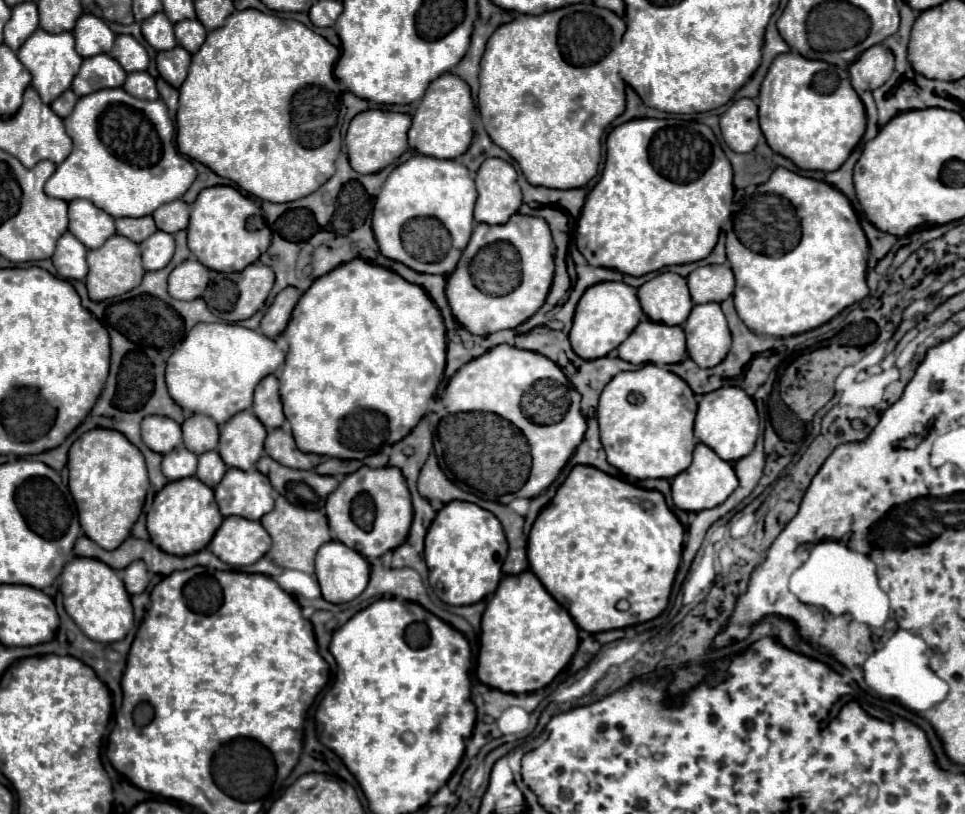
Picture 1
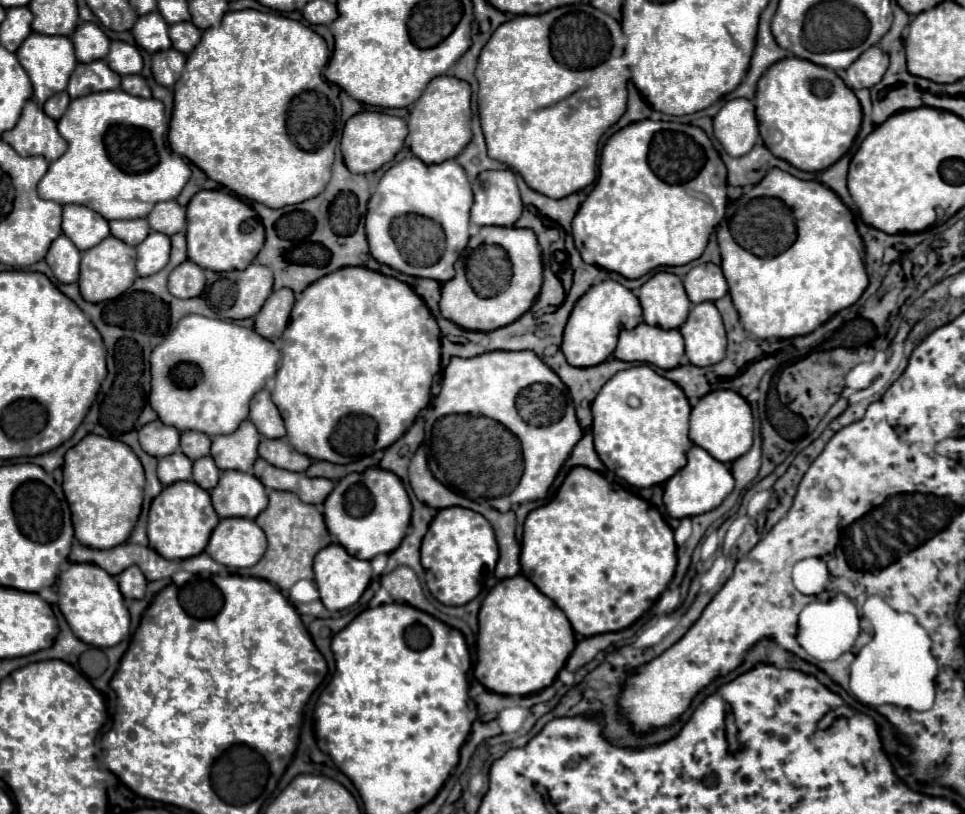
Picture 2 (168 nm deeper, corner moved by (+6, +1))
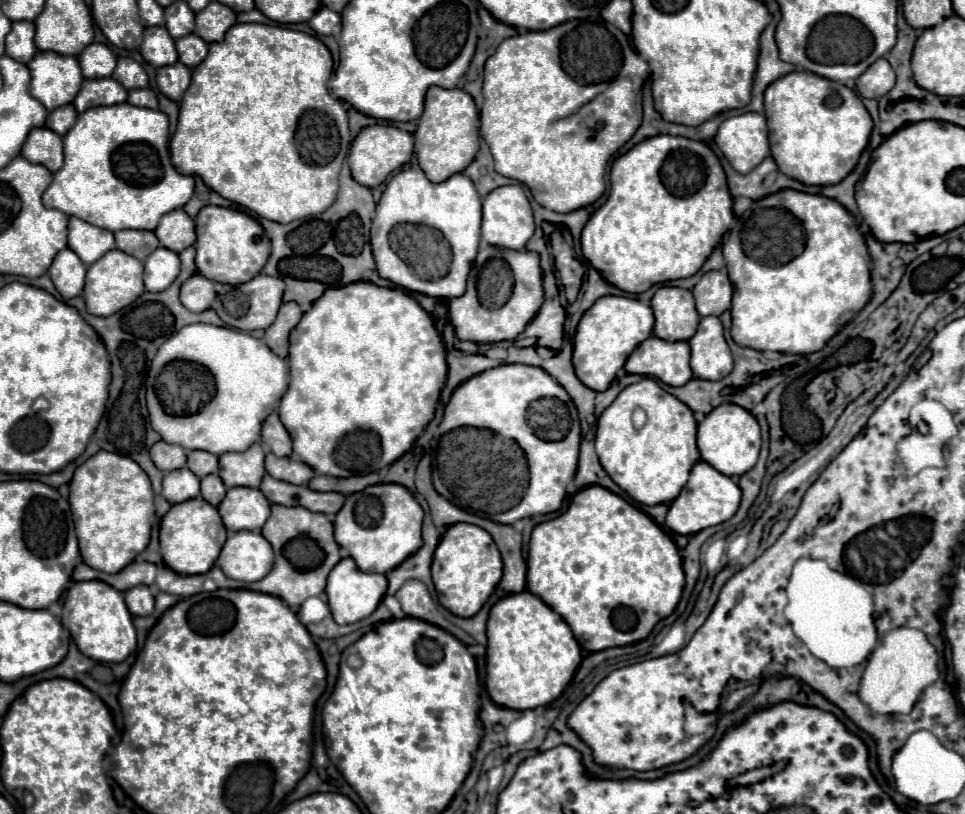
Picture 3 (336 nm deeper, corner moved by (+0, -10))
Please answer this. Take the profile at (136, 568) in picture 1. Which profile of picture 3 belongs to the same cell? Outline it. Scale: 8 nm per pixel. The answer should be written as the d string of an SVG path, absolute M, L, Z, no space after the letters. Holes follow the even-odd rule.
M134 586L124 592L124 598L132 616L150 616L154 612L154 594L148 586Z

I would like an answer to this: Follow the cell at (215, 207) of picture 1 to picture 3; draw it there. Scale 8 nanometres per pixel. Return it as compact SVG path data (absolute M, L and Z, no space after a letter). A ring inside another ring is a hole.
M206 206L196 216L196 266L202 276L224 284L244 284L264 268L270 256L270 240L264 228L238 208Z

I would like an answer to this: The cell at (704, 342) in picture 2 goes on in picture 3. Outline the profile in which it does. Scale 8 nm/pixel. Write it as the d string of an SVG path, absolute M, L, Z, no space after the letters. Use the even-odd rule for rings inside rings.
M718 316L702 318L696 334L688 340L688 344L692 348L690 366L696 378L722 380L732 372L732 354Z

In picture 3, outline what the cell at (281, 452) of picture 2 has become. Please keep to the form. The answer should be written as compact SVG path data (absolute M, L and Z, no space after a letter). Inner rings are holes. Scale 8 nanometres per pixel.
M272 452L266 454L266 472L276 480L290 484L308 484L308 480L314 476L314 470L310 466L292 458L278 458Z

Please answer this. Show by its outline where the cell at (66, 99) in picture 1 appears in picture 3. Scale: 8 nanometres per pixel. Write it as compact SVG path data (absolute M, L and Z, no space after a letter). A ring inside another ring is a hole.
M66 104L66 106L56 108L54 112L48 114L48 118L46 118L46 126L48 126L50 130L58 132L60 136L64 136L64 134L74 126L76 116L78 116L76 108L74 108L72 104Z

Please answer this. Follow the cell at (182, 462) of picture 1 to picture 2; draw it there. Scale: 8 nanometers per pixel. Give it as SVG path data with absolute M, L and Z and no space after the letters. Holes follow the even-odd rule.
M176 451L168 457L158 459L158 477L162 485L172 485L176 481L188 481L192 477L192 461L184 457L182 451Z

